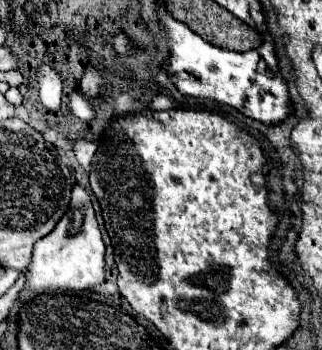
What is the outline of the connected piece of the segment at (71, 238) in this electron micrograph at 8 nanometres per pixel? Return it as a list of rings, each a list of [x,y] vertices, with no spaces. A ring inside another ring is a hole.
[[[75,186],[71,194],[71,206],[67,214],[59,220],[59,226],[47,238],[35,242],[33,262],[27,268],[27,288],[37,292],[65,292],[65,290],[85,290],[101,284],[105,280],[105,244],[101,240],[99,224],[91,198],[83,186]]]

